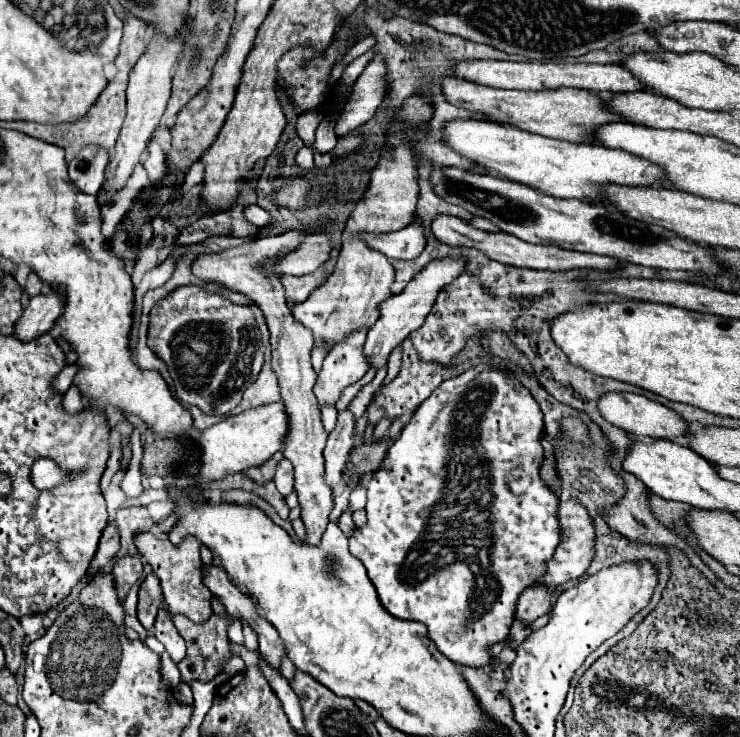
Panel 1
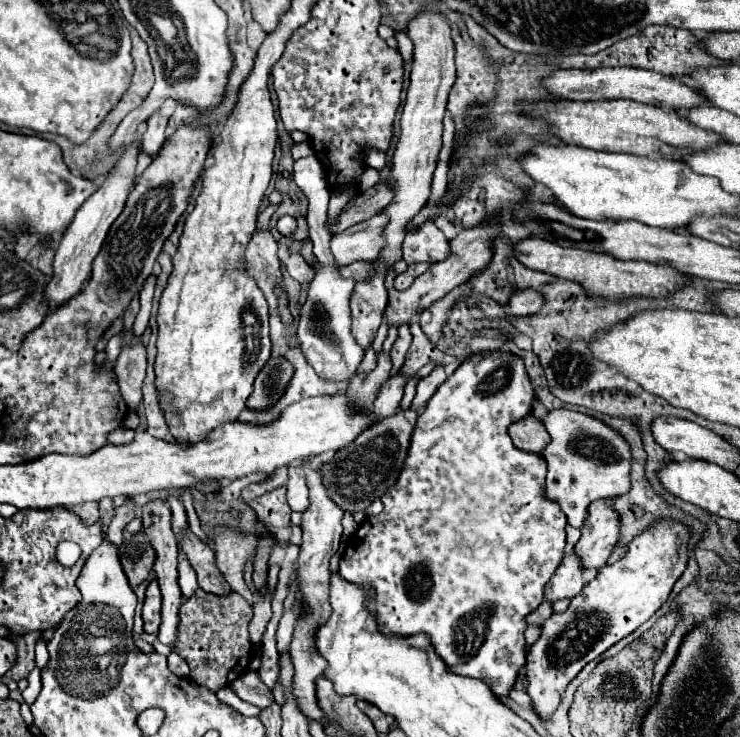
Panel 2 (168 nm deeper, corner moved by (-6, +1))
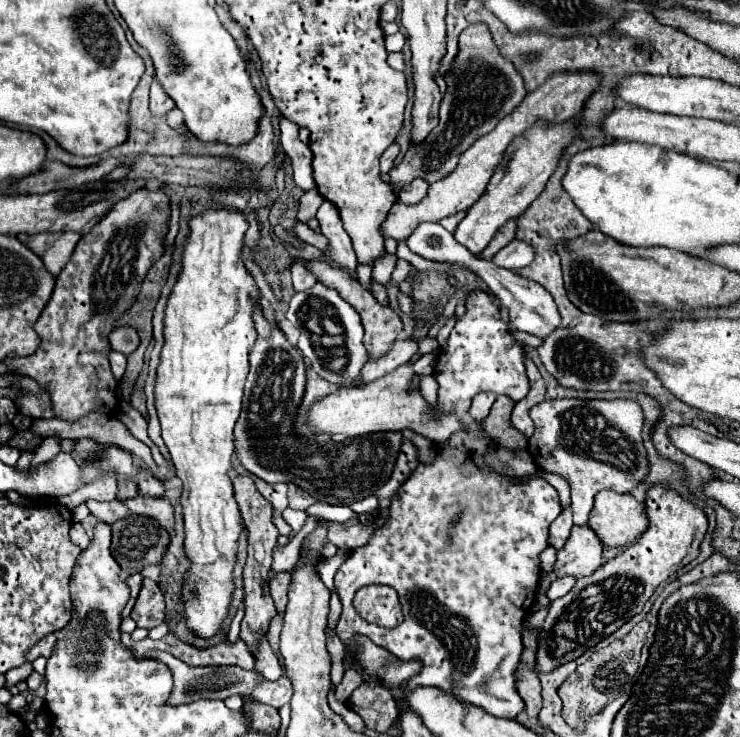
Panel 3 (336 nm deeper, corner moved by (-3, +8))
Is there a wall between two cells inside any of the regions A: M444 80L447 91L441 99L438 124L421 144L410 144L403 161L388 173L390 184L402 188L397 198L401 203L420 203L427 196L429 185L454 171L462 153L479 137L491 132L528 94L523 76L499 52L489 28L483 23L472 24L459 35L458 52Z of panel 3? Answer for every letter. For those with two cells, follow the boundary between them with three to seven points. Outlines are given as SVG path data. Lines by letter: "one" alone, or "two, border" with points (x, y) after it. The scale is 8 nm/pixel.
A: two, border (429, 184), (423, 178), (416, 177), (402, 188)

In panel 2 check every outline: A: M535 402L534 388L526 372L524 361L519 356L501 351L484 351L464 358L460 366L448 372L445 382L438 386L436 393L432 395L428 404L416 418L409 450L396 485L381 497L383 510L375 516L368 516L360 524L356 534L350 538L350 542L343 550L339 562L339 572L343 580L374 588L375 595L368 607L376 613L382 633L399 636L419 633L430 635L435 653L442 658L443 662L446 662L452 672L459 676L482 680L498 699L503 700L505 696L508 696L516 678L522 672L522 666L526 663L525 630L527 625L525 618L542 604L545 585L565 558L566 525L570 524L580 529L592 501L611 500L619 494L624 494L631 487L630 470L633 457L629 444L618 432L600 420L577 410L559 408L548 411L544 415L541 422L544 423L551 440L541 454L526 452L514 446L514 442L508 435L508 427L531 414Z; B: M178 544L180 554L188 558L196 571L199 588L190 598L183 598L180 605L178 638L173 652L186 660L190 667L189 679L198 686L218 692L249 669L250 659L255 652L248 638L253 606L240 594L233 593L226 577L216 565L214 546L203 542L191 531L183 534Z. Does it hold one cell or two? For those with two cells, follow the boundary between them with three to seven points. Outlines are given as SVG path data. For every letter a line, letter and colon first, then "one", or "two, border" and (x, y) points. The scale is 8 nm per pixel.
A: two, border (541, 454), (546, 464), (544, 492), (557, 503), (568, 523)
B: two, border (199, 588), (201, 587), (217, 596), (232, 593)

